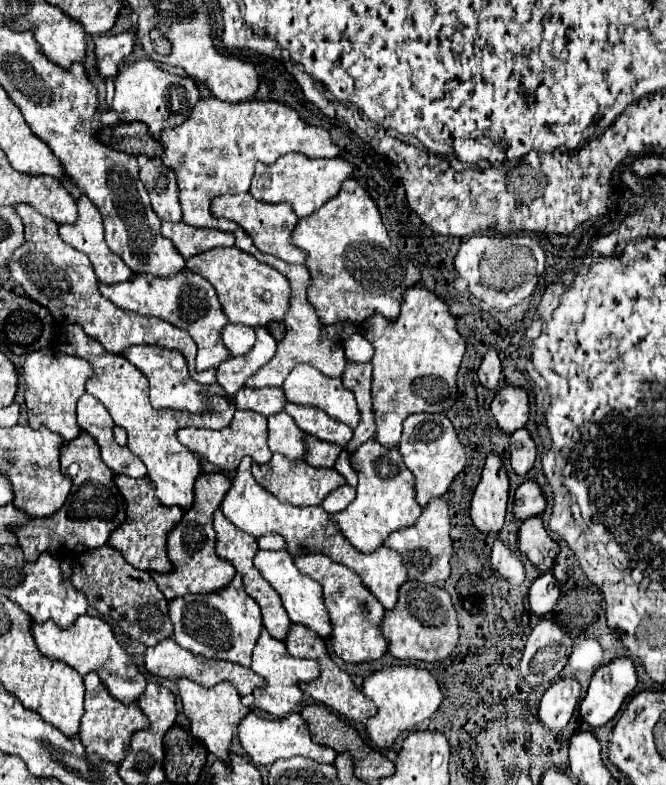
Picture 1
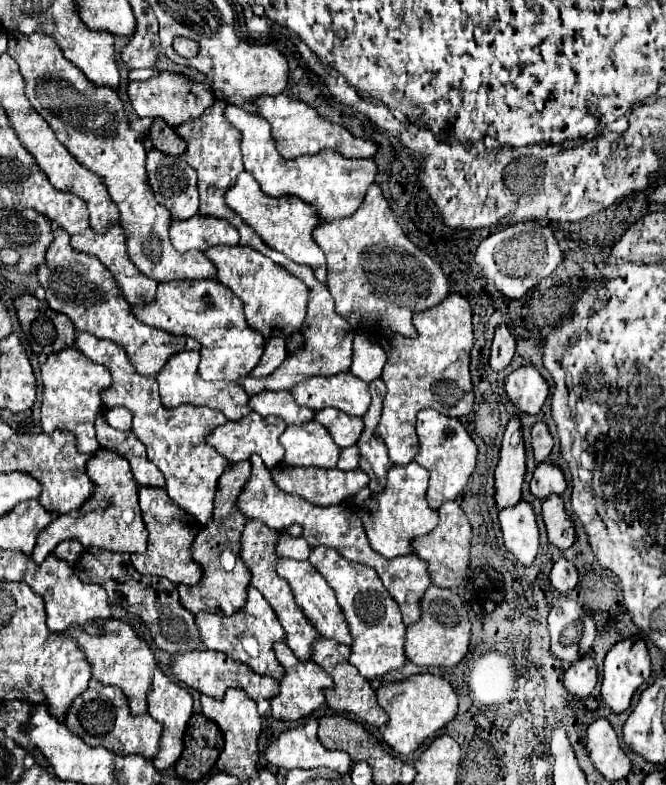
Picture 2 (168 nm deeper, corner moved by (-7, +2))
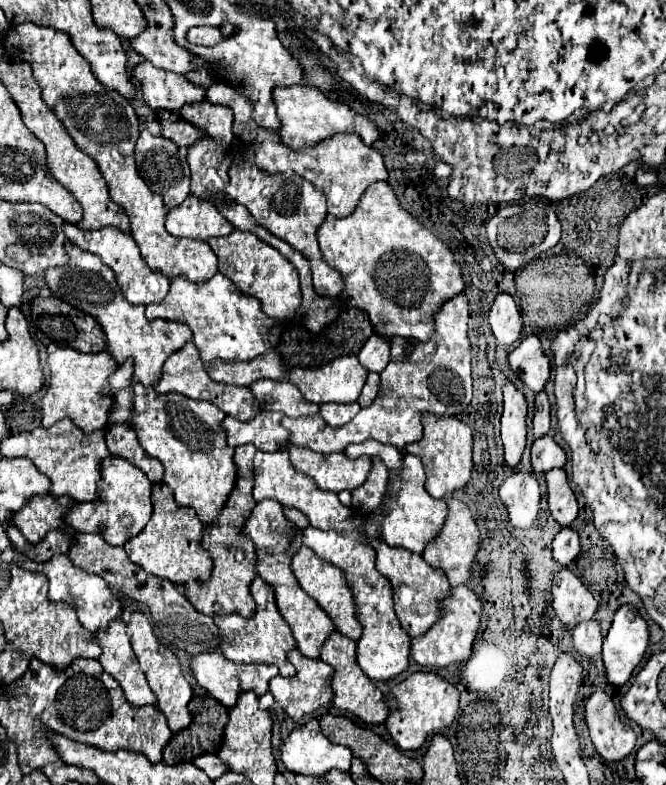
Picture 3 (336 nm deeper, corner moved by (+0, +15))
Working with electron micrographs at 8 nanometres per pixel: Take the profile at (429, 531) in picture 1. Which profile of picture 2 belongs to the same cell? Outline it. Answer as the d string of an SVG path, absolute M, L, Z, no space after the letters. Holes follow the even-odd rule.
M444 502L440 506L440 524L422 538L416 538L412 542L416 556L420 556L428 564L428 572L432 578L432 584L440 588L456 588L466 578L468 564L470 564L470 540L472 540L472 528L462 512L462 508L456 502Z

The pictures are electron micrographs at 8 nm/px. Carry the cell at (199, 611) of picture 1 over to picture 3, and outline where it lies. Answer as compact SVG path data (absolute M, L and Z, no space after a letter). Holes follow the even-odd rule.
M255 577L251 583L251 595L257 603L255 613L251 617L241 617L237 613L231 615L217 615L213 617L215 625L219 627L219 639L221 639L221 653L237 663L265 663L265 665L277 665L279 673L283 677L291 677L291 673L295 673L293 665L287 661L285 653L289 649L295 647L293 635L289 625L285 623L285 619L281 617L281 613L277 613L275 607L275 595L273 589L261 579Z

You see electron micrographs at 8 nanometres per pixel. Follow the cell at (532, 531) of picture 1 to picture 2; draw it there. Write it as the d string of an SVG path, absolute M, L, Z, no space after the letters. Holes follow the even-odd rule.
M552 494L550 498L546 498L542 504L542 516L544 516L548 540L560 550L570 548L576 540L576 530L574 530L574 522L566 514L562 496Z

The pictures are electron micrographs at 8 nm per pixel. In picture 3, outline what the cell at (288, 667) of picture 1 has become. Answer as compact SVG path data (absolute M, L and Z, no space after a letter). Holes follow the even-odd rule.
M291 649L291 651L287 653L287 657L289 657L289 663L297 669L297 673L295 673L293 677L281 677L281 675L273 677L271 683L269 683L269 691L273 693L275 701L283 707L283 711L285 711L291 719L299 721L303 715L313 713L313 711L317 711L319 707L323 707L323 705L327 705L327 703L331 701L333 691L331 691L331 687L329 687L329 679L331 679L331 675L333 675L333 669L331 669L327 663L323 663L321 659L303 657L297 649Z

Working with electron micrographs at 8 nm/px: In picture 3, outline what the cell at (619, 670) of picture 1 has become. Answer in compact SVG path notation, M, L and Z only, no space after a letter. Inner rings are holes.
M623 605L619 607L619 611L613 617L611 629L607 633L607 637L603 639L603 663L605 663L605 673L607 673L607 681L615 687L625 685L631 679L633 669L641 663L641 659L645 657L645 649L647 649L647 641L649 641L649 631L647 631L647 623L645 619L637 613L637 609L633 605Z

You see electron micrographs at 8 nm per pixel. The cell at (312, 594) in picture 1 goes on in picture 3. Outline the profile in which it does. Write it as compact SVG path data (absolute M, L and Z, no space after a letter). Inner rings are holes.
M301 547L301 549L293 555L293 559L291 559L291 571L293 571L293 575L297 577L301 589L303 589L311 599L315 599L315 601L321 605L321 609L325 609L325 613L331 617L335 629L337 629L339 633L347 635L349 639L355 639L355 641L357 641L357 637L361 635L361 625L359 625L359 621L357 621L357 617L355 617L355 603L353 603L351 591L349 591L349 587L347 587L347 583L345 583L343 573L341 573L337 567L333 567L333 565L321 561L309 547Z

